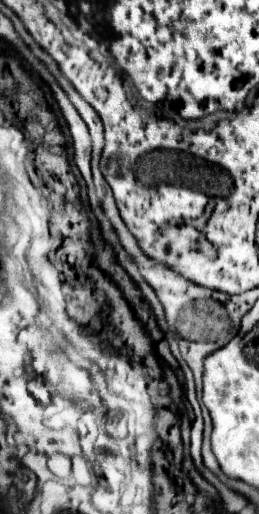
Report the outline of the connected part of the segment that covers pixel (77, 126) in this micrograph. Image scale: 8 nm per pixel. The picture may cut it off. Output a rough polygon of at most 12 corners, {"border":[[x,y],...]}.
{"border":[[52,92],[74,154],[90,154],[90,134],[64,92]]}

